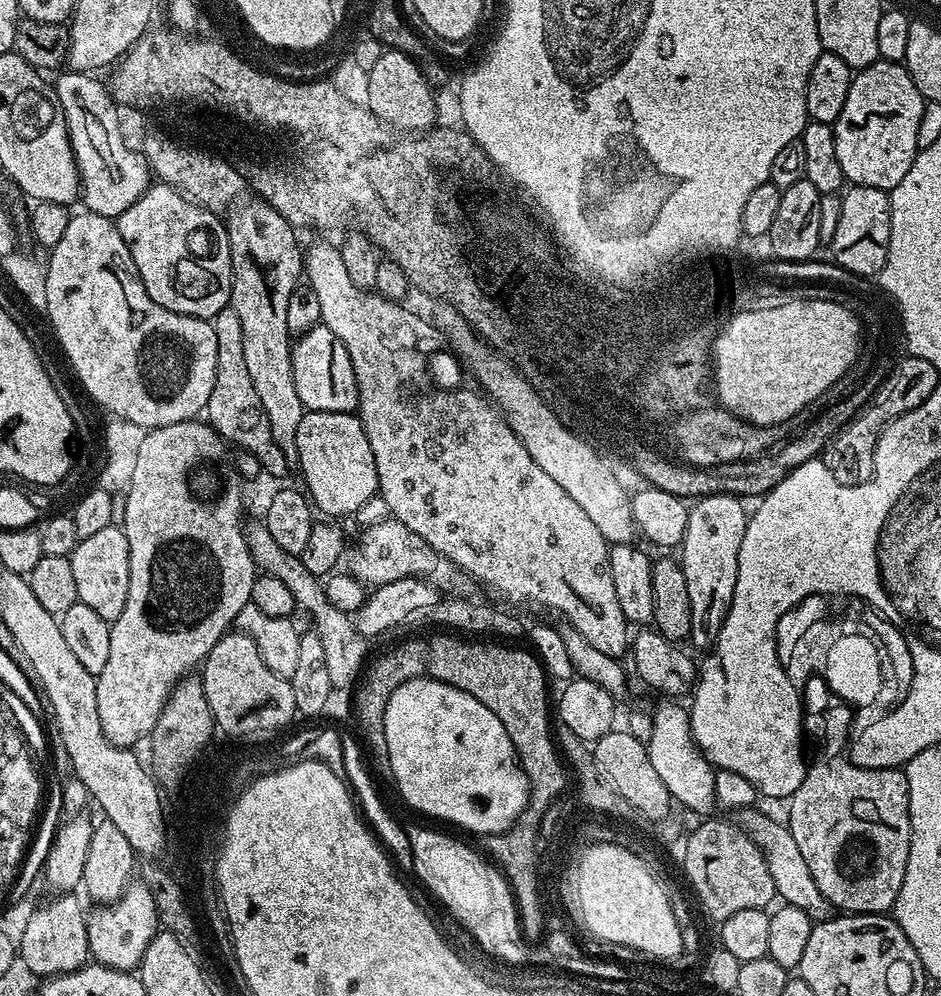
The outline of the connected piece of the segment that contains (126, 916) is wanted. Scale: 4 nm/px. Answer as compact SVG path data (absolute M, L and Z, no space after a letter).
M132 882L112 903L93 909L93 912L89 911L86 916L86 934L91 959L97 964L105 964L107 968L116 968L119 972L139 969L146 946L158 931L156 908L151 891L144 883Z

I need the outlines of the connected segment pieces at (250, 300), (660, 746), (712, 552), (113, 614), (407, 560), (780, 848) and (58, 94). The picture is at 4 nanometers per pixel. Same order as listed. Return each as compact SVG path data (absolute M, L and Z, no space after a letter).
M265 202L244 204L233 207L226 216L228 241L230 242L230 258L232 259L232 299L230 306L234 314L238 314L242 326L242 355L246 361L246 370L250 374L250 383L258 393L258 402L262 402L262 410L266 410L266 418L270 422L270 430L274 434L274 442L278 442L278 450L290 462L298 461L298 426L302 426L305 414L302 398L298 398L298 390L294 386L294 366L292 365L293 337L286 326L286 306L290 302L290 294L301 283L304 270L302 244L296 241L297 229Z
M680 702L664 703L668 704L660 704L650 712L653 722L653 733L647 742L650 763L654 765L658 778L666 782L666 790L678 804L685 804L692 812L711 813L708 811L714 805L717 769L692 736L689 709L685 705L683 708Z
M727 492L717 496L702 496L689 507L688 521L684 541L679 544L678 559L684 565L686 574L686 590L690 593L690 614L692 630L690 641L696 648L711 649L713 640L718 638L722 630L722 622L730 610L734 599L734 586L738 582L738 550L742 550L742 538L746 534L749 509L744 509L745 501L741 497Z
M113 526L98 530L98 534L90 534L90 538L80 540L70 557L74 570L74 586L78 586L77 601L90 606L90 610L97 612L103 620L116 620L126 606L126 590L130 582L129 558L130 546L126 542L123 527Z
M395 518L380 520L372 524L360 536L356 549L352 552L352 565L350 571L356 579L366 586L375 586L394 582L398 578L419 576L421 580L429 581L437 586L452 584L456 579L461 579L459 568L447 560L438 550L434 550L418 534L414 534L406 525Z
M752 806L739 809L738 823L744 832L751 836L753 842L764 852L768 859L771 877L774 878L776 895L783 903L805 908L813 918L824 918L829 915L828 899L820 892L810 870L806 866L806 858L802 858L802 850L798 850L798 842L794 842L794 834L790 834L787 823L771 820L764 812L755 812Z
M64 70L60 74L54 80L54 95L60 109L64 111L68 139L72 141L76 166L80 169L83 207L94 214L118 217L122 210L126 210L126 206L130 206L150 187L148 163L135 147L127 148L123 145L123 136L119 133L121 113L113 103L109 89L91 80L93 77L86 72Z

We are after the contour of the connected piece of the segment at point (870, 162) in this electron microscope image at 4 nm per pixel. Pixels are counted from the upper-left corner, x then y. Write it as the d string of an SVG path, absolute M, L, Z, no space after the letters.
M878 59L853 75L850 94L846 94L846 106L842 106L842 114L838 114L836 123L832 125L834 154L838 154L838 163L842 165L842 174L849 185L891 190L902 182L902 178L906 178L906 170L910 170L916 161L918 122L922 119L925 103L924 95L918 86L914 86L903 63Z

